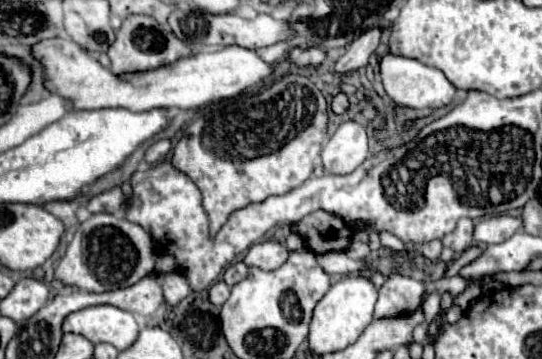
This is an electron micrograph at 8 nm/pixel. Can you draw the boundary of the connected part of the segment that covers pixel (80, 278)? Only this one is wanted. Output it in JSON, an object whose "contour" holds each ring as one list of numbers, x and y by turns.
{"contour":[[93,214,75,232,75,238,67,246,67,252,55,270,55,278,67,286,77,286,79,290,99,294,133,286,153,270,155,248,145,228,125,218,115,218,113,214]]}

